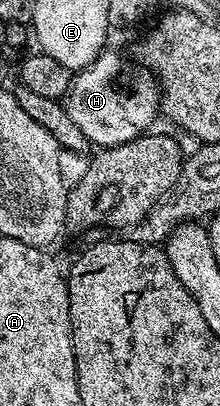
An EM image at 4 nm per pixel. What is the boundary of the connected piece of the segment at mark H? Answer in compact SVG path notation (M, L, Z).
M104 50L91 65L73 75L66 97L67 119L89 145L113 148L145 135L151 129L148 127L162 112L161 95L160 81L147 68L135 59L128 57L127 60L120 52Z

